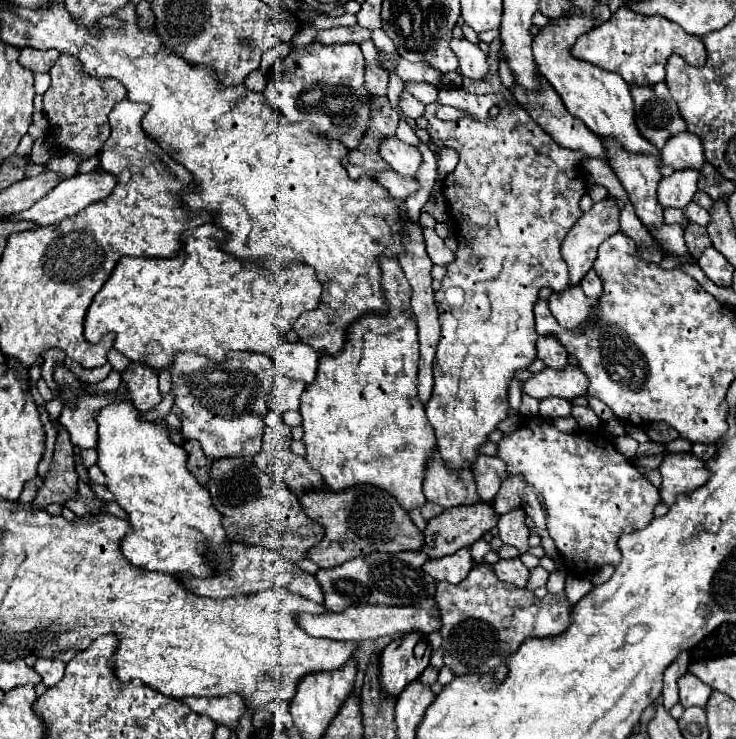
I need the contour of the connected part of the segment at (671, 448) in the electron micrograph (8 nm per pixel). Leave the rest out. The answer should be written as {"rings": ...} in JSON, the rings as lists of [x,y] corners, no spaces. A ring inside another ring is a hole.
{"rings":[[[678,438],[674,442],[668,442],[666,444],[666,452],[690,452],[692,450],[692,442],[690,440],[684,440],[684,438]]]}

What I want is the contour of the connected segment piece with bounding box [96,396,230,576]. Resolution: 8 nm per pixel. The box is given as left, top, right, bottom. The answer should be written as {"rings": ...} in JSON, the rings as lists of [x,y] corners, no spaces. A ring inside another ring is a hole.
{"rings":[[[116,396],[114,402],[110,402],[98,412],[96,422],[98,422],[96,466],[106,476],[104,486],[114,494],[116,504],[128,514],[128,522],[130,522],[130,530],[120,542],[122,554],[134,566],[142,566],[146,570],[164,572],[172,576],[180,572],[206,576],[206,574],[214,574],[216,568],[218,570],[228,568],[230,556],[228,556],[226,532],[222,530],[222,516],[218,514],[218,510],[214,510],[210,502],[210,494],[206,494],[206,488],[200,486],[198,480],[186,470],[186,450],[170,440],[168,430],[156,422],[142,420],[134,404],[120,400],[120,396]],[[206,546],[212,546],[218,566],[206,556]]]}

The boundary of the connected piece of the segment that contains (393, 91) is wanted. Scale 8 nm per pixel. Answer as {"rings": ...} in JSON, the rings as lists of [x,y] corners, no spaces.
{"rings":[[[390,74],[390,84],[388,84],[388,98],[390,98],[390,102],[392,102],[392,106],[396,106],[396,100],[398,100],[398,94],[404,90],[404,82],[398,78],[398,76],[394,76],[394,74]]]}

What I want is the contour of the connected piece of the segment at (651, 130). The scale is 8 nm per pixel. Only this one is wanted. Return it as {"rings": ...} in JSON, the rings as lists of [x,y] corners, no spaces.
{"rings":[[[664,82],[656,86],[630,86],[630,94],[634,98],[638,132],[658,150],[670,136],[686,130],[686,122],[682,122],[678,106]]]}

